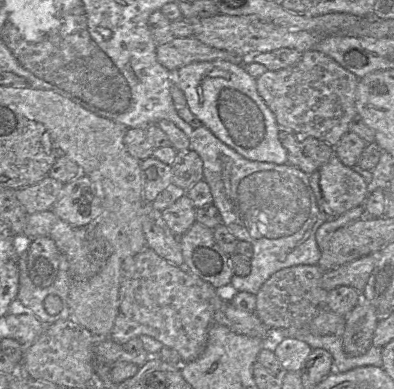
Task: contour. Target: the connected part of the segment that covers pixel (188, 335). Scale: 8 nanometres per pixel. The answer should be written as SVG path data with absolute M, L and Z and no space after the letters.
M146 247L122 264L119 308L110 338L124 345L132 338L147 335L177 351L184 363L190 362L203 353L214 314L222 304L223 299L210 283Z

